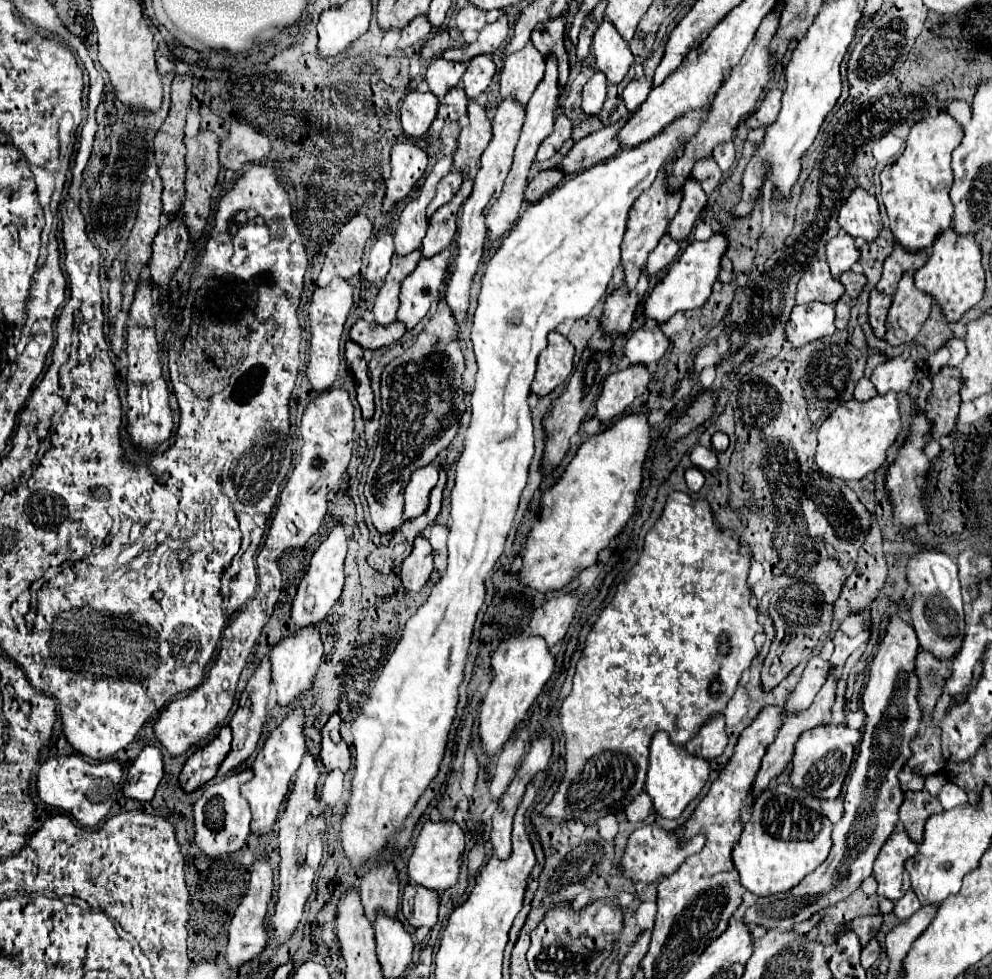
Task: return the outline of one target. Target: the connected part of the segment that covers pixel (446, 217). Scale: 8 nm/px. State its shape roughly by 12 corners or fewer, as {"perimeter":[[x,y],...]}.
{"perimeter":[[465,181],[453,199],[435,211],[423,239],[423,257],[451,247],[457,211],[471,195]]}

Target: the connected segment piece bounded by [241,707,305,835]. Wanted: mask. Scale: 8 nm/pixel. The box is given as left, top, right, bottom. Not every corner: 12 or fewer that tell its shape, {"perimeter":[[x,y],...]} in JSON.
{"perimeter":[[297,707],[251,765],[241,787],[251,833],[269,835],[305,755]]}

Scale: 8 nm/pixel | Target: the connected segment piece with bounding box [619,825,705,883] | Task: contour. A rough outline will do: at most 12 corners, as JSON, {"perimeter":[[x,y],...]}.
{"perimeter":[[657,825],[629,837],[619,871],[643,883],[673,873],[705,845],[685,847]]}

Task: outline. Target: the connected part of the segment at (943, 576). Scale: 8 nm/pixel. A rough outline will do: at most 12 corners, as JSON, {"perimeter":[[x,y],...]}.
{"perimeter":[[909,555],[909,611],[919,645],[961,649],[965,611],[955,559]]}

